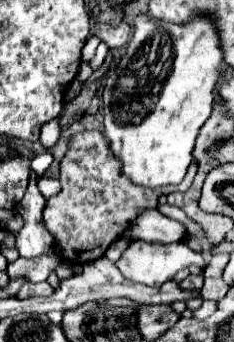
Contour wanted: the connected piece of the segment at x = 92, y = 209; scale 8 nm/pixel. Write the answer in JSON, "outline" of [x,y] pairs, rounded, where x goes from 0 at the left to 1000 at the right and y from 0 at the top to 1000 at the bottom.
{"outline":[[[363,377],[321,389],[261,471],[261,564],[218,576],[192,594],[184,617],[184,646],[235,699],[244,746],[278,763],[346,775],[432,757],[466,716],[526,693],[560,646],[603,617],[671,605],[671,576],[688,564],[722,570],[739,558],[799,558],[799,547],[816,547],[825,535],[833,506],[842,482],[825,471],[791,523],[765,541],[620,553],[560,535],[560,523],[526,512],[526,477],[509,477],[509,465],[474,453],[457,401],[432,377]]]}

